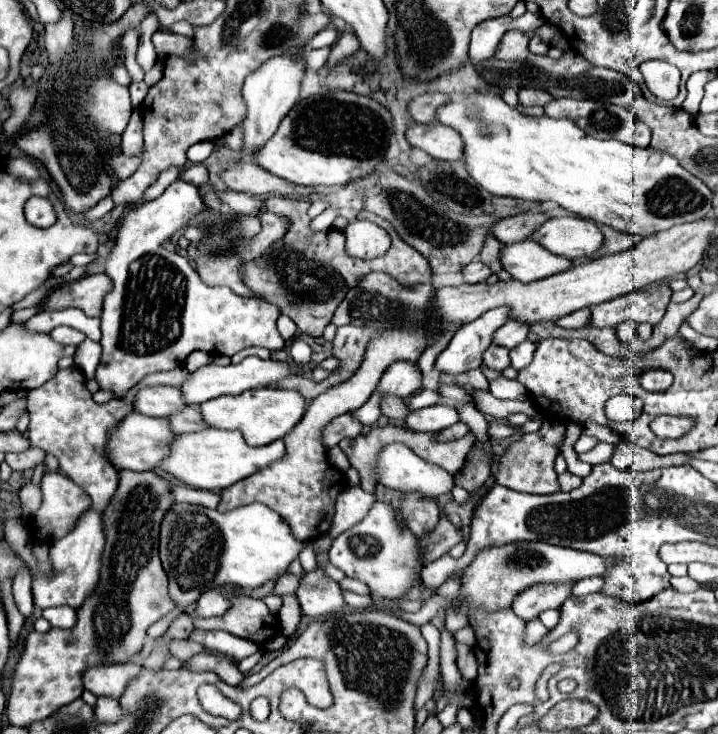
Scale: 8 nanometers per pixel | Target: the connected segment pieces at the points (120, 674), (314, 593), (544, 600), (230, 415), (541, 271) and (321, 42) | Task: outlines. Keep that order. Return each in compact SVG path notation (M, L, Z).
M128 662L122 666L98 666L94 670L86 670L84 686L94 696L106 696L120 700L126 686L140 674L142 666Z
M318 554L318 568L314 572L304 574L304 578L300 580L300 588L296 592L302 612L312 618L338 614L346 606L338 582L322 574L322 562L326 560L328 560L326 554Z
M532 586L530 590L518 594L518 600L514 600L512 610L514 614L518 614L518 618L530 622L548 608L560 608L568 596L570 586Z
M257 388L248 390L246 394L238 394L238 398L214 398L204 402L200 410L210 426L222 430L240 430L250 446L264 446L284 438L302 420L306 412L306 400L296 390Z
M524 240L504 246L502 266L512 274L514 280L528 284L564 272L572 266L572 262L568 258L552 254L534 240Z
M326 26L326 30L318 32L314 38L310 38L308 46L310 48L324 48L324 46L332 46L338 40L338 32L334 26Z

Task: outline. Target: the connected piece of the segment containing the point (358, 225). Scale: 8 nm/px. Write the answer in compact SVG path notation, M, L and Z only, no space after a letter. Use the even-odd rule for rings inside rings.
M352 220L344 228L346 252L354 258L378 258L388 252L390 236L384 228L372 222Z

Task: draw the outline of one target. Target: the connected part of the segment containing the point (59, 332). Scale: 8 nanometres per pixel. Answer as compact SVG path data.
M58 326L50 332L50 336L60 344L76 344L76 346L86 338L86 334L82 334L80 330L74 330L70 326Z

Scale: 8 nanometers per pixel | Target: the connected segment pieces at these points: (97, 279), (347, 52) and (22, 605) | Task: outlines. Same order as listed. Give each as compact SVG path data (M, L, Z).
M106 274L84 276L76 282L52 290L50 298L44 302L44 310L60 310L74 306L96 318L102 314L102 298L110 290L110 286L112 282Z
M344 32L342 38L336 42L336 46L332 46L332 54L330 54L326 66L330 66L330 68L338 66L342 60L350 58L356 50L360 50L358 38L356 38L352 32Z
M22 570L22 574L14 578L12 594L14 594L18 610L28 618L34 612L34 602L32 602L32 578L26 570Z

